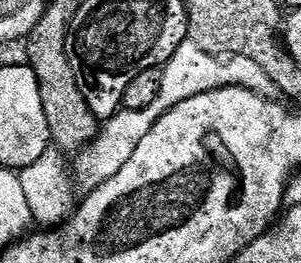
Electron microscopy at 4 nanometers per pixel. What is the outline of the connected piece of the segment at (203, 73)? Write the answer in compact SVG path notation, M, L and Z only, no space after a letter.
M189 38L181 42L181 46L177 46L173 58L169 58L166 64L162 65L162 70L161 94L157 94L157 99L152 104L145 106L145 110L116 112L100 127L96 139L74 157L75 180L67 169L68 157L59 150L48 150L41 154L41 158L37 158L37 162L33 162L33 166L18 173L21 187L25 190L26 201L29 202L29 210L32 212L32 221L36 225L39 223L39 226L48 229L62 224L77 204L75 184L83 188L82 190L90 190L113 178L113 174L117 174L117 170L121 170L121 166L125 166L129 158L133 158L133 150L141 146L141 138L145 138L145 134L149 134L153 125L173 106L197 94L205 94L218 88L248 88L249 91L266 96L269 100L279 100L281 96L273 78L269 78L269 74L265 74L265 70L261 70L261 66L257 66L253 58L210 56Z

